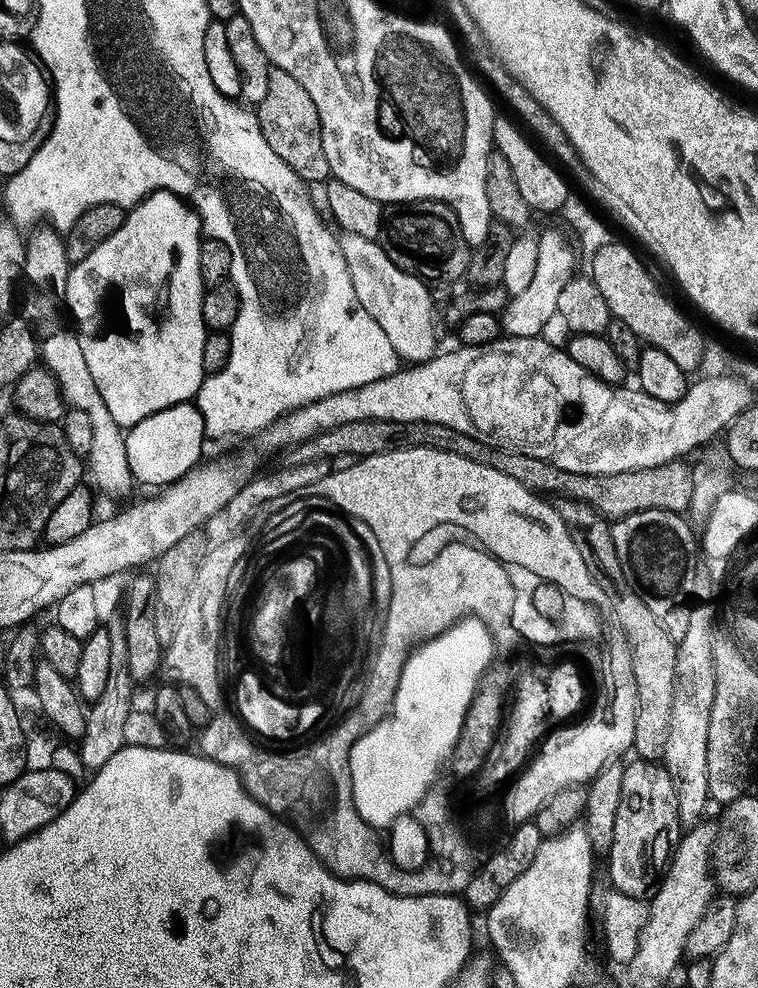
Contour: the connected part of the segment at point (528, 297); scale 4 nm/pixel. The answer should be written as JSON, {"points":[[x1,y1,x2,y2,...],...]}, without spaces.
{"points":[[546,230,537,237,538,261,533,281,522,293,511,297,500,314,501,329,505,335,534,337,541,335,550,320,554,320,562,287,573,277,576,258,563,234,558,230]]}

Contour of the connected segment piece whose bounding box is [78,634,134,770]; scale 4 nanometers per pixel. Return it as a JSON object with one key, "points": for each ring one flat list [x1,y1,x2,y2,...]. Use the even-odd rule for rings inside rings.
{"points":[[113,634,110,638,110,673,106,687,101,697,91,703,86,715,85,732,78,742,80,762,85,769,101,768,125,745,124,725,134,706,131,700,134,681,126,663,126,640,122,634]]}

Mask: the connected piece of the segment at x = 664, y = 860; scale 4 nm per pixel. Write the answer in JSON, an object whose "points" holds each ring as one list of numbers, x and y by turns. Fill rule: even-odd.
{"points":[[632,758,620,776,620,797,612,820,612,845,608,848,611,887,630,894,630,898,647,901,655,893,681,835,677,795,663,763]]}

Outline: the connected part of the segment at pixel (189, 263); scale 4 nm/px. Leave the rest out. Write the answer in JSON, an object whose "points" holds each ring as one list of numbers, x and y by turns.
{"points":[[152,192,125,215,122,226,118,226,118,230,114,230,114,234,110,234,110,238,106,238,106,242,102,242,102,246,98,246,98,250,86,254,86,258,82,258,82,262,70,267,65,292,66,308,74,321,74,328,79,335,82,352,85,354,86,364,94,380,94,385,97,386,99,394,106,402,107,409,118,425,131,426,142,422,142,418,146,418,150,414,158,414,158,410,166,410,175,404,187,404,195,401,198,390,202,386,206,375,202,366,202,346,206,342,208,332,202,322,202,298,206,285,198,262,201,239,200,215,188,201,180,199,172,192]]}

